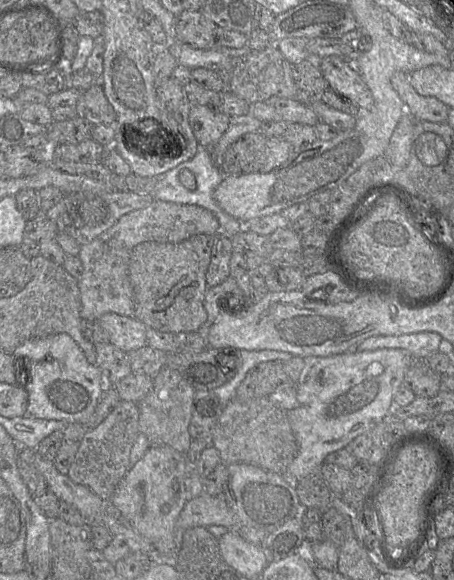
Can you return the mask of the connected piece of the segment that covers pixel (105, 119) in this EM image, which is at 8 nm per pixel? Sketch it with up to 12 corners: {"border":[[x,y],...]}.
{"border":[[100,80],[83,91],[76,116],[92,125],[114,125],[116,114]]}

